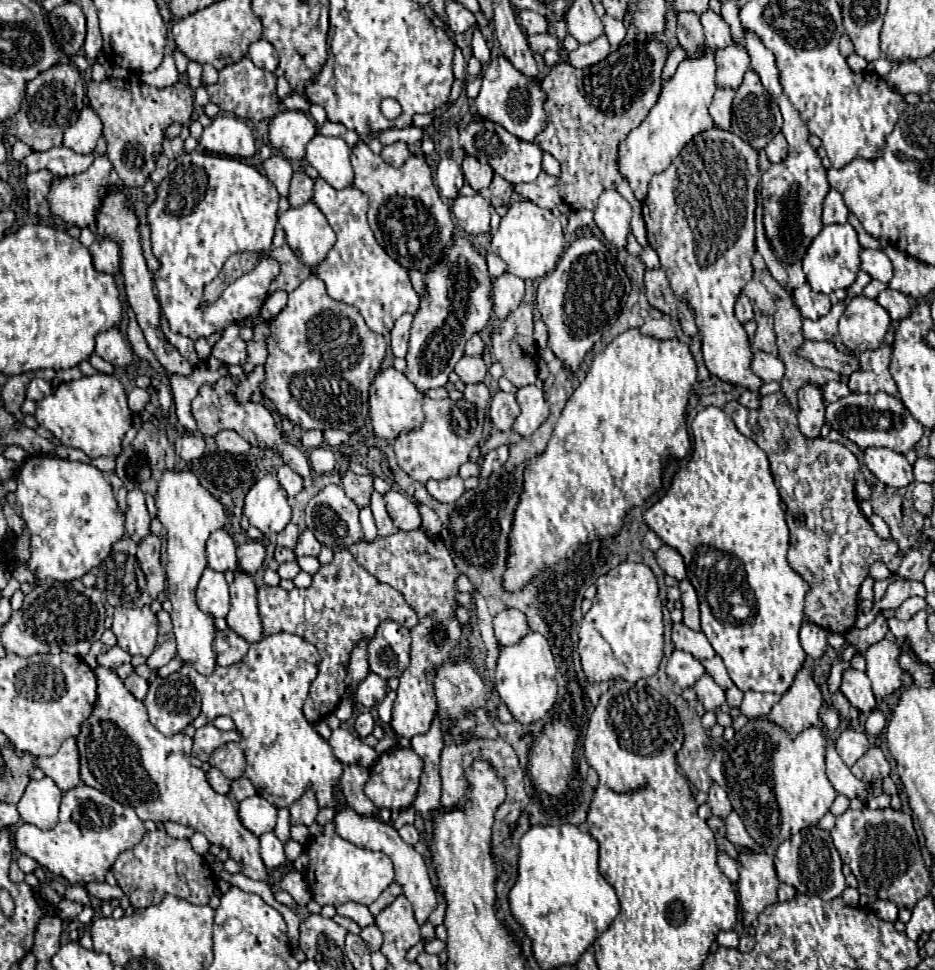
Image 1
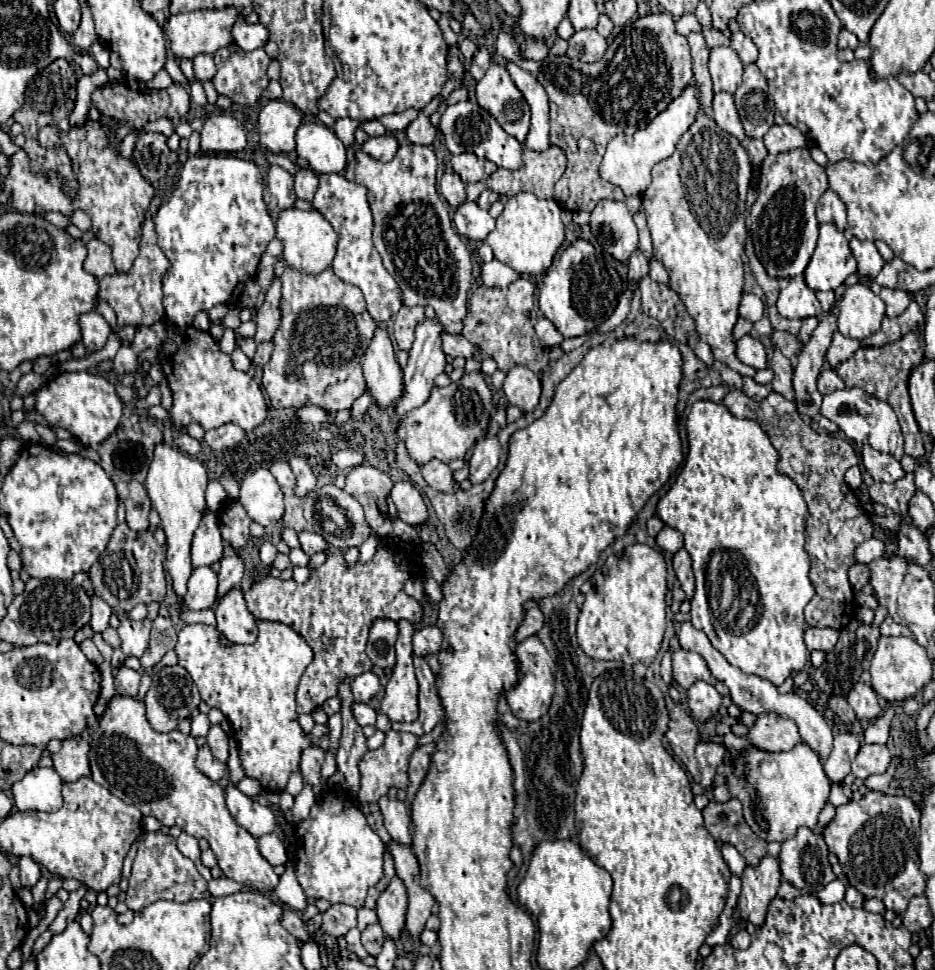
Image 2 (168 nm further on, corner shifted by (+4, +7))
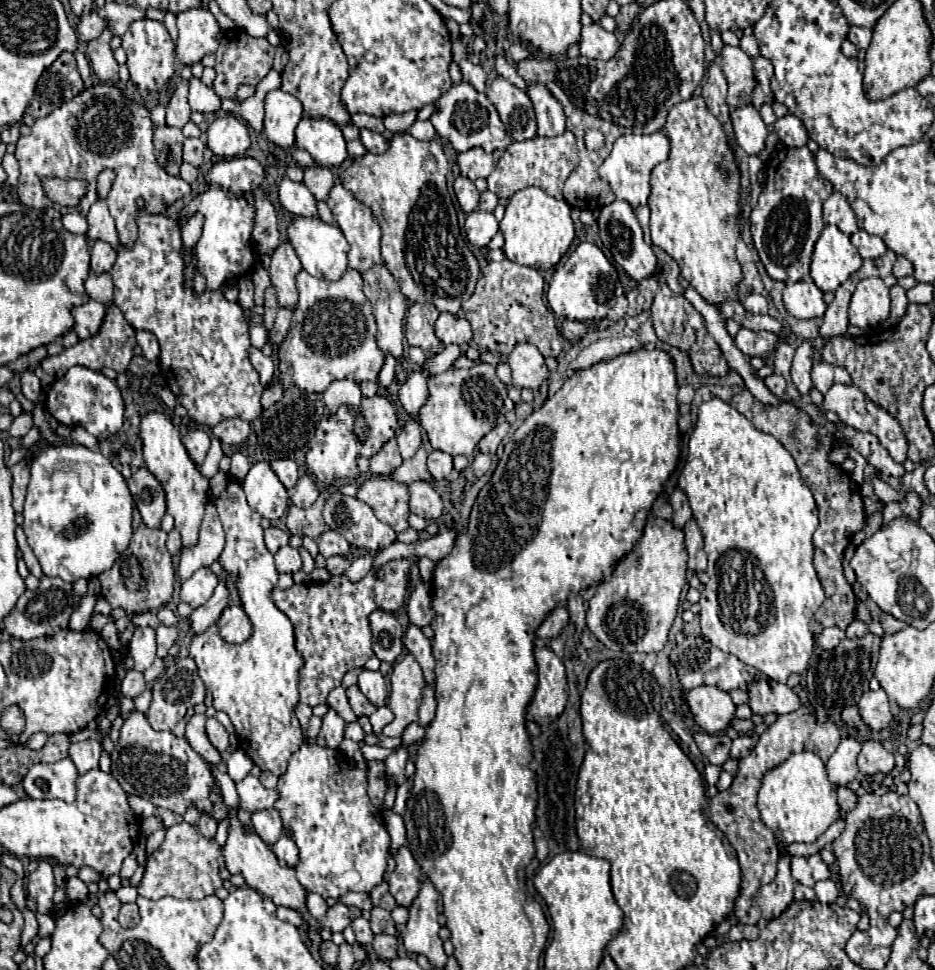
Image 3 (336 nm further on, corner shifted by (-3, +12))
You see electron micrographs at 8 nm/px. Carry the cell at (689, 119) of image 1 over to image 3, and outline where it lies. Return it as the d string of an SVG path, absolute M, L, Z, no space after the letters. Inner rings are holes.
M655 132L655 134L649 134L649 136L641 136L641 138L631 138L631 134L623 134L621 138L615 140L611 154L601 164L599 176L609 182L617 200L625 200L625 202L631 204L631 208L637 208L637 206L647 204L649 186L651 186L649 184L651 170L659 162L667 160L667 156L669 156L669 140L663 132Z

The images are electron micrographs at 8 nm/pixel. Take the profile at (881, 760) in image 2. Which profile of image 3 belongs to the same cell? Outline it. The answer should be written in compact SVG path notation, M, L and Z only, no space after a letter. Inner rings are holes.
M869 740L863 744L859 756L857 756L857 764L859 764L859 772L861 774L875 774L875 772L881 772L881 774L887 774L893 770L895 766L895 758L891 752L887 752L883 748L881 742L875 742L875 740Z

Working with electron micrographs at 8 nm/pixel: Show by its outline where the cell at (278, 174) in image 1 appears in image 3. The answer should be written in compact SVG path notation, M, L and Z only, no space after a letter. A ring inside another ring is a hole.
M287 176L279 186L279 200L283 208L287 208L295 216L319 216L317 214L317 198L307 190L301 182L291 182Z

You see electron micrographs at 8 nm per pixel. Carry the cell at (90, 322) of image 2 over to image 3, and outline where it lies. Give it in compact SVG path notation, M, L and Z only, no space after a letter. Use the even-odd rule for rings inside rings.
M89 298L85 304L75 306L71 314L75 318L73 330L77 332L79 338L87 338L99 330L99 324L103 322L103 316L105 316L105 304Z

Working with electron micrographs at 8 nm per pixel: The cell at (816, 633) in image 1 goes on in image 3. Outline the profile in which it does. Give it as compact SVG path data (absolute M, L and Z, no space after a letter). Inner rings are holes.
M825 628L825 630L815 638L815 644L821 646L823 650L833 650L843 638L845 638L845 632L843 632L843 630L839 630L839 628Z

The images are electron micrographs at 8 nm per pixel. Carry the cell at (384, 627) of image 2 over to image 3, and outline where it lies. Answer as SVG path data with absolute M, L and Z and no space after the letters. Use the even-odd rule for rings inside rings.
M375 610L369 616L371 632L373 632L373 652L379 660L395 662L403 654L403 628L397 618L389 612Z

